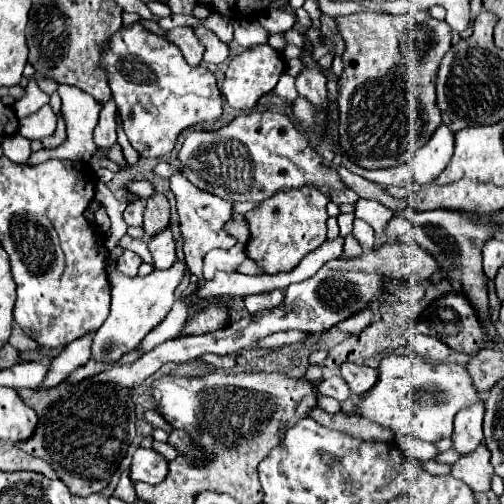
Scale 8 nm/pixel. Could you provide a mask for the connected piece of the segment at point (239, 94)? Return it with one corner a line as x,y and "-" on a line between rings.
256,46
250,48
238,56
234,56
228,64
226,70
226,78
222,84
222,94
226,96
226,102
234,108
234,110
250,110
264,94
268,94
270,90
274,90
278,78
286,72
286,62
284,62
284,54
274,50
272,46

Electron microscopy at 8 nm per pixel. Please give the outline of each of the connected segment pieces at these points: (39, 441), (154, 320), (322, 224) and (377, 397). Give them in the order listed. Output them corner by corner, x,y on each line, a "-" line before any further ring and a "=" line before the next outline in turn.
82,380
78,384
66,384
62,382
56,388
50,390
16,390
20,394
20,398
24,398
24,402
28,406
32,406
40,418
38,428
34,432
34,436
26,442
18,442
16,446
26,450
28,454
46,460
54,472
58,474
60,480
66,482
68,490
76,496
90,496
96,492
102,492
112,474
118,470
122,458
126,456
126,450
130,446
130,442
136,436
136,416
134,416
134,400
132,400
132,390
128,388
112,388
112,386
104,386
104,384
92,384
88,380
=
176,262
168,270
154,270
150,276
124,276
118,270
110,274
110,286
112,286
112,302
110,302
110,314
100,326
100,330
92,338
92,360
96,362
116,362
124,354
138,348
142,338
158,326
166,314
170,312
174,304
174,288
180,284
182,276
186,274
186,264
=
312,186
300,190
284,190
260,202
258,210
246,214
246,222
250,226
246,256
258,264
262,274
278,274
294,270
310,250
318,248
326,240
328,202
330,202
328,196
324,196
320,190
=
386,356
380,364
376,386
358,404
364,418
392,428
396,436
410,434
426,442
452,436
454,416
478,400
478,392
464,366
452,362
428,362
420,356

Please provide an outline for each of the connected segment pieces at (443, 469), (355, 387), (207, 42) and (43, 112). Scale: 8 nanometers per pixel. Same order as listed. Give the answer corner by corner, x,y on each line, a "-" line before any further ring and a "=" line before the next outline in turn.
426,460
426,462
422,462
422,468
424,468
426,472
430,472
430,474
434,474
434,476
444,476
444,474
450,472
450,466
448,466
448,464
440,464
440,462
436,462
436,460
=
344,362
342,378
346,380
352,394
366,394
374,386
378,378
378,370
368,368
368,366
358,366
352,362
=
196,26
194,28
198,40
204,44
206,52
204,52
204,62
210,62
210,64
222,64
228,56
230,56
230,46
226,42
222,42
212,30
208,28
200,28
=
46,104
38,112
22,118
20,124
22,124
22,136
24,138
28,138
28,140
40,140
40,138
52,136
52,132
56,130
56,114

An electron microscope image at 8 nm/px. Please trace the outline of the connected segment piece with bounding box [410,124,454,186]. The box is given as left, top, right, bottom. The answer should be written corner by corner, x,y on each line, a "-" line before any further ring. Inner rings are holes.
442,124
432,134
432,138
420,150
416,150
410,162
414,172
414,184
422,186
434,180
434,176
438,176
446,168
446,162
452,156
452,148
454,148
454,134
448,132
446,126

